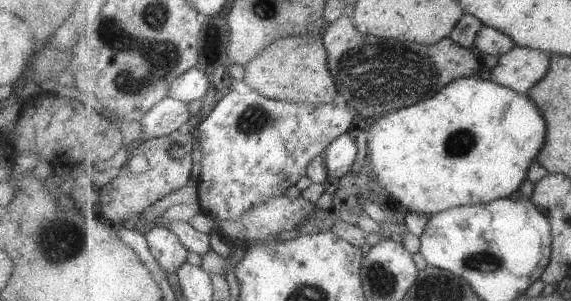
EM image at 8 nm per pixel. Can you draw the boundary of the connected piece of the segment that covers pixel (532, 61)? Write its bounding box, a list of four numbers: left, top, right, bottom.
[491,45,550,95]

